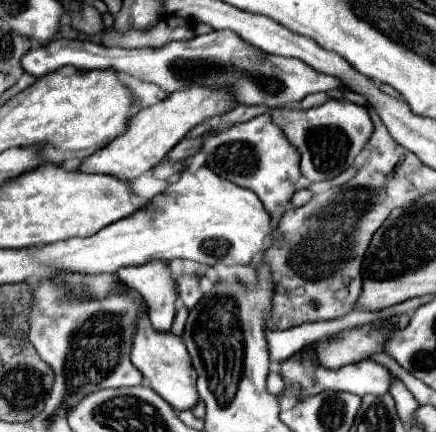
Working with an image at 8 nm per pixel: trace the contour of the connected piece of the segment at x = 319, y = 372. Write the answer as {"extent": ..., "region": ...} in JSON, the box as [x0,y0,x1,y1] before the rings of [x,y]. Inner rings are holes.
{"extent":[281,350,397,400],"region":[[[303,350],[301,354],[297,356],[291,356],[289,360],[285,360],[281,364],[281,376],[285,380],[285,384],[301,384],[301,394],[298,396],[298,400],[303,400],[311,396],[311,394],[317,394],[317,392],[323,392],[323,390],[337,390],[337,392],[351,392],[351,394],[357,394],[357,396],[367,396],[367,394],[373,394],[373,396],[383,396],[389,392],[389,386],[391,382],[397,378],[395,374],[391,374],[387,368],[383,368],[379,362],[375,360],[363,360],[363,362],[355,362],[355,364],[347,364],[343,368],[337,368],[337,370],[325,370],[321,368],[315,358],[313,358],[313,352],[311,350]]]}

